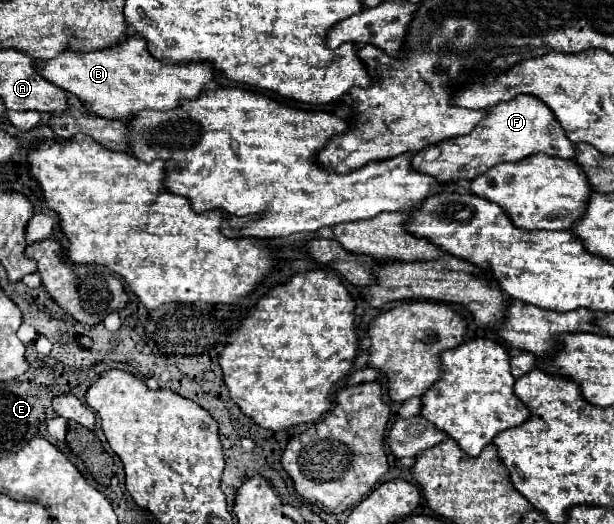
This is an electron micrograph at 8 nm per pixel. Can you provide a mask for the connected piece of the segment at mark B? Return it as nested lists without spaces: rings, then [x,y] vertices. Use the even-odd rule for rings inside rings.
[[[130,34],[124,42],[96,52],[82,54],[64,50],[58,58],[36,60],[36,70],[40,70],[40,76],[48,78],[48,82],[78,96],[84,106],[90,106],[94,114],[114,120],[132,118],[134,112],[144,108],[172,110],[182,100],[198,98],[214,76],[214,70],[208,62],[164,64],[156,60],[150,56],[146,40],[138,34]]]

